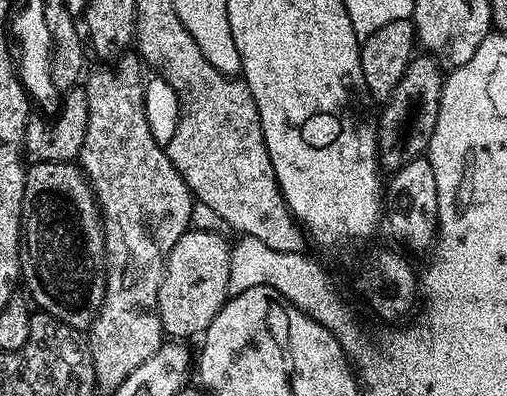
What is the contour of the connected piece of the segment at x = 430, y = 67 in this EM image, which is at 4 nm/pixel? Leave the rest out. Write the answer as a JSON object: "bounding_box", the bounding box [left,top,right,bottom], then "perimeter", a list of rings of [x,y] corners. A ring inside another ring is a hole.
{"bounding_box":[378,53,445,171],"perimeter":[[[417,53],[402,80],[398,80],[392,97],[383,103],[384,110],[382,106],[378,114],[378,157],[385,171],[402,168],[427,151],[430,136],[434,136],[434,124],[438,124],[445,77],[445,71],[431,54]]]}

